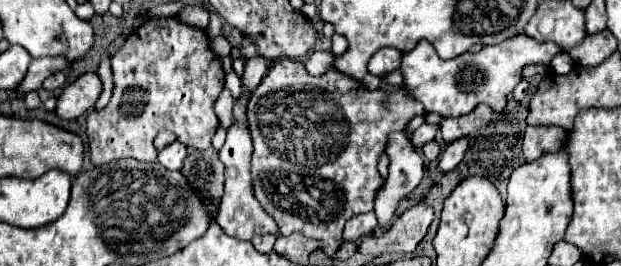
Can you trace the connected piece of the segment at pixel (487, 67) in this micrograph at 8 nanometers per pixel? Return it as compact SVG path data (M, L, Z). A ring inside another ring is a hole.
M524 33L502 41L498 45L482 47L478 53L464 53L454 59L440 59L438 53L428 45L428 41L420 41L416 49L404 53L400 57L400 73L402 73L402 91L410 97L416 97L426 109L426 113L438 113L440 117L460 117L470 113L478 103L486 103L492 111L502 111L506 105L506 97L522 79L524 65L544 63L548 65L552 57L560 49L554 43L540 43Z

